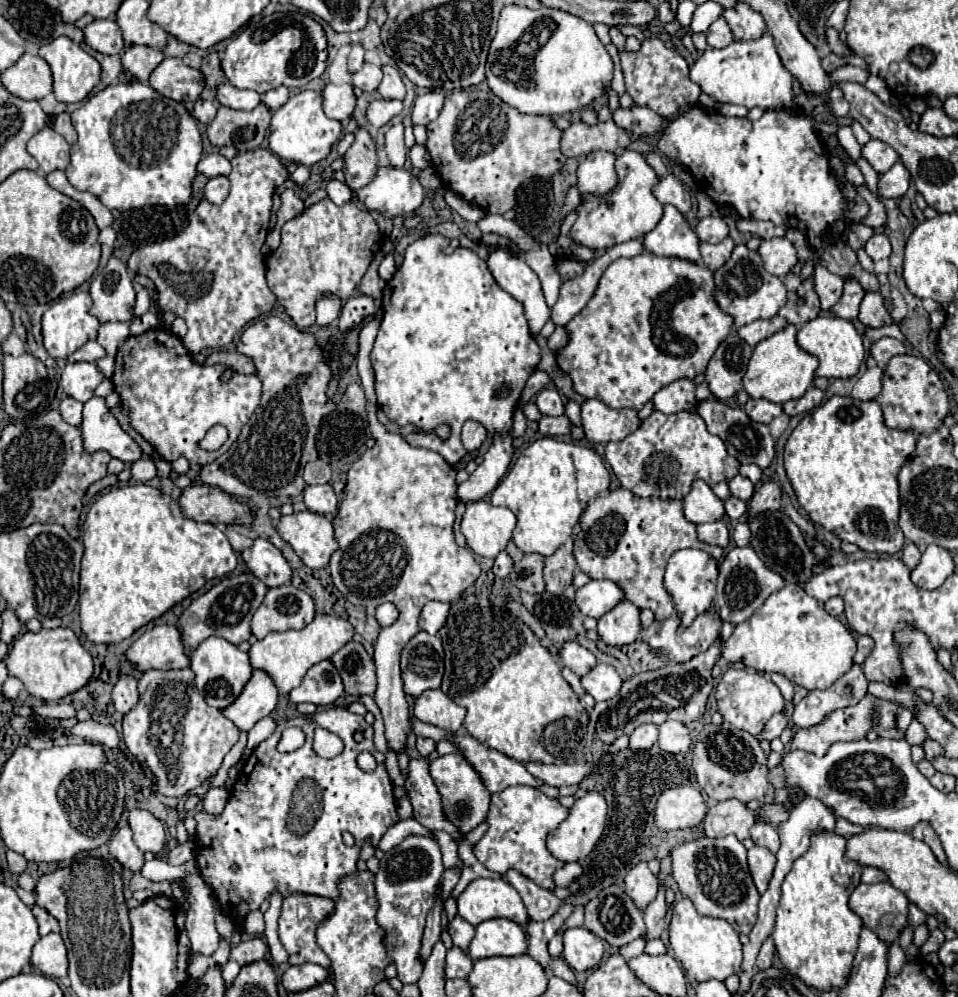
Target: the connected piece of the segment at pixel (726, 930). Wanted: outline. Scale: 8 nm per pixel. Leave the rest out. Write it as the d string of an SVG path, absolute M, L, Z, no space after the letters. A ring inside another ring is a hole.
M681 897L673 903L673 915L669 923L669 943L675 953L675 959L685 967L685 975L689 981L709 981L719 979L725 981L729 975L737 973L741 967L741 941L737 931L719 917L707 917L697 913L691 899Z

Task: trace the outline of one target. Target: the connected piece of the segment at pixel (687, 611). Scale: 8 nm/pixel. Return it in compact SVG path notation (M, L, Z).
M681 549L677 553L671 555L667 569L665 569L665 589L669 591L669 595L673 597L675 609L677 613L681 613L683 623L681 629L685 629L687 625L691 625L691 621L705 613L715 597L715 585L717 585L717 573L719 573L719 565L717 561L699 549Z

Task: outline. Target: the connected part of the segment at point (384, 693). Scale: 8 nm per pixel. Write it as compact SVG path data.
M377 303L377 311L375 311L373 319L371 319L369 323L365 323L365 327L363 327L361 333L359 333L359 355L357 355L357 371L359 371L359 377L361 377L361 385L363 385L363 389L365 389L365 395L367 395L367 399L369 399L369 429L371 429L371 437L375 439L375 445L373 445L371 449L367 449L367 451L349 467L347 485L345 485L345 491L343 491L343 495L341 495L341 501L339 501L339 511L337 511L335 519L333 519L335 539L337 539L337 543L339 543L339 549L331 555L329 569L331 569L331 577L333 577L335 587L345 595L347 601L353 603L353 597L359 597L359 595L377 595L377 597L381 597L383 601L391 601L391 603L401 611L401 613L399 613L399 619L397 619L391 627L385 627L385 631L379 633L379 637L377 637L377 641L375 641L375 657L373 657L373 659L375 659L375 667L377 667L377 691L375 691L373 699L375 699L375 703L379 705L381 715L383 715L383 721L385 721L387 745L389 745L389 749L393 749L393 751L399 753L399 751L403 751L403 747L405 747L407 731L409 731L407 701L405 701L403 681L401 681L401 669L399 669L401 651L403 651L405 643L407 643L409 639L413 639L413 635L417 635L417 631L419 631L419 627L417 627L417 617L419 617L419 613L421 613L421 607L423 607L427 601L433 601L433 599L435 599L435 601L443 601L443 603L449 603L449 601L453 601L453 599L459 599L459 595L461 595L467 587L471 587L471 585L477 581L477 577L479 577L479 565L475 563L471 551L465 549L465 547L459 547L459 545L455 543L455 539L453 539L453 519L455 519L455 507L457 507L457 481L455 481L457 471L455 471L439 453L433 453L433 451L421 449L421 447L411 447L401 435L387 431L385 425L379 423L379 419L377 419L377 399L375 399L375 387L373 387L373 381L375 381L375 379L373 379L373 367L371 367L371 363L369 363L369 353L371 353L371 347L373 347L373 343L375 343L375 337L377 337L379 325L381 325L381 317L383 317L381 305Z

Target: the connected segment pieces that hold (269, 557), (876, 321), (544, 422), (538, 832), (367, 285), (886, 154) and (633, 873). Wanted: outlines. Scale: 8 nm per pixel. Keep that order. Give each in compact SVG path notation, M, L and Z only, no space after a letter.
M255 539L251 547L241 551L249 571L257 575L267 587L281 587L291 581L291 567L281 551L267 539Z
M871 291L865 293L859 307L859 321L867 327L883 327L893 323L889 311L885 309L885 301L879 293L871 293Z
M559 415L559 417L541 417L539 421L539 431L543 435L567 435L571 433L571 421L567 415Z
M507 787L501 793L491 795L491 809L487 815L487 833L473 845L475 857L493 873L505 875L505 871L515 869L521 871L521 875L533 879L539 887L545 887L547 891L555 889L553 875L557 869L565 867L559 859L549 855L547 849L547 835L549 831L555 831L569 815L569 809L559 803L559 799L551 799L545 793L531 789L531 787Z
M381 255L369 265L367 273L363 275L363 279L361 279L361 283L359 283L359 291L361 291L363 295L371 295L371 297L375 297L375 299L381 299L381 293L383 293L383 289L385 289L385 281L377 275L379 263L381 263Z
M871 139L867 145L863 145L861 157L867 159L869 165L871 165L877 173L889 171L889 169L899 161L897 151L895 151L893 147L889 147L887 143L877 141L877 139Z
M647 863L635 865L625 875L625 893L633 899L633 903L639 907L639 911L645 911L645 907L657 897L657 887L659 887L659 881L649 871Z

